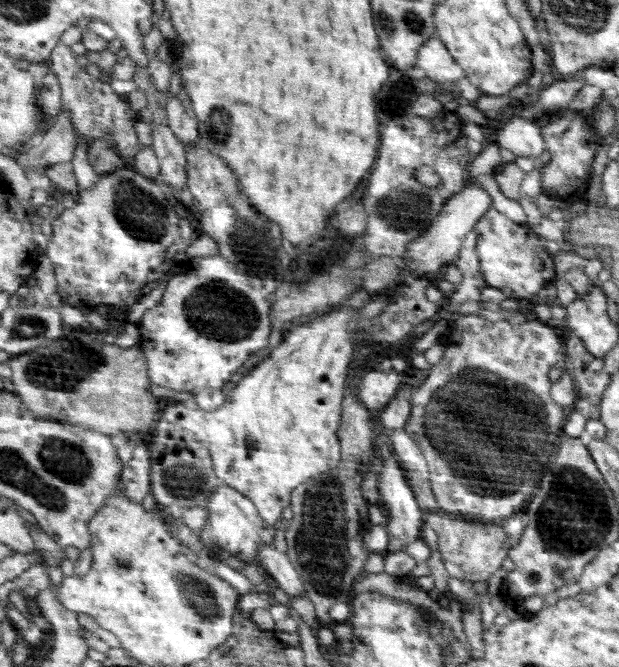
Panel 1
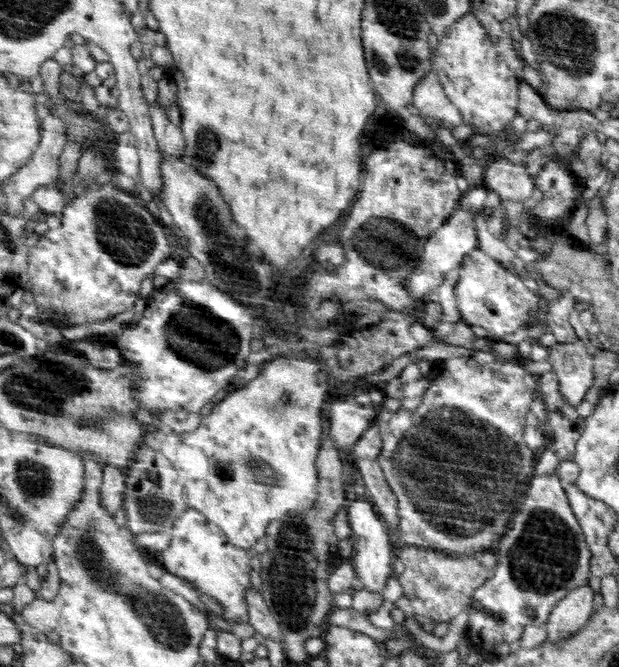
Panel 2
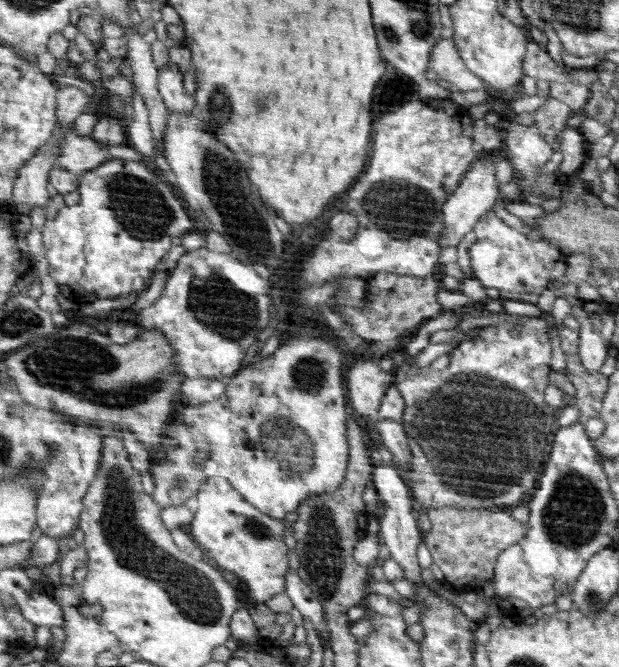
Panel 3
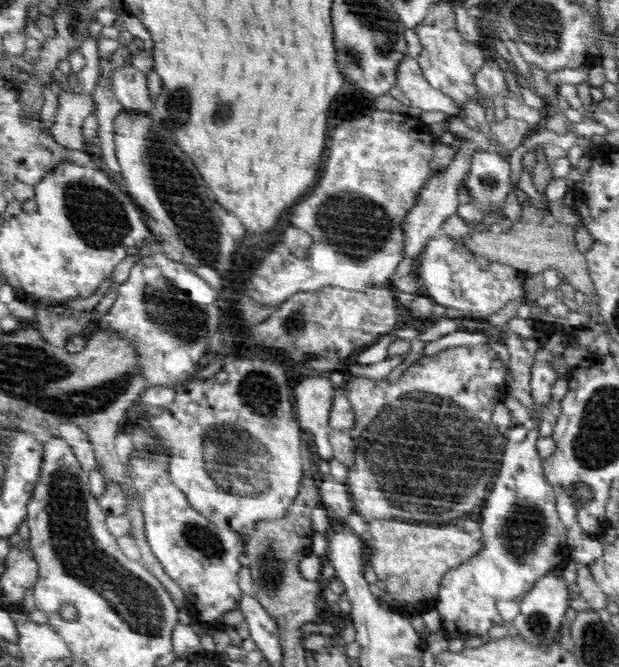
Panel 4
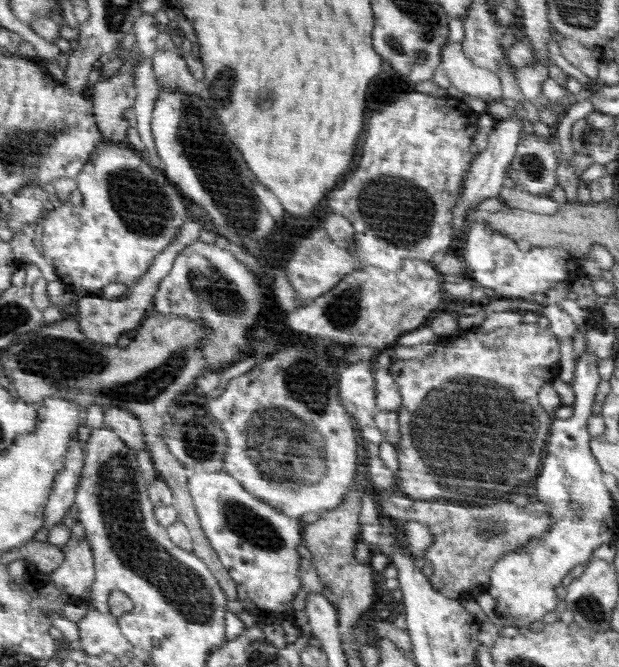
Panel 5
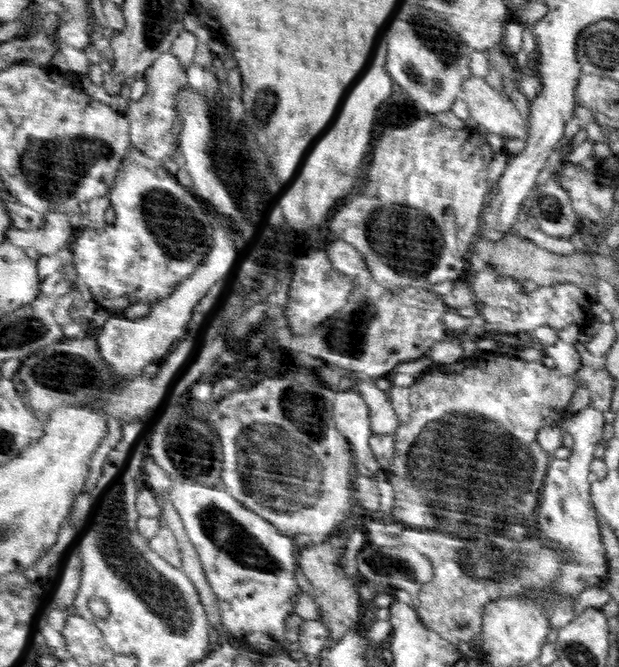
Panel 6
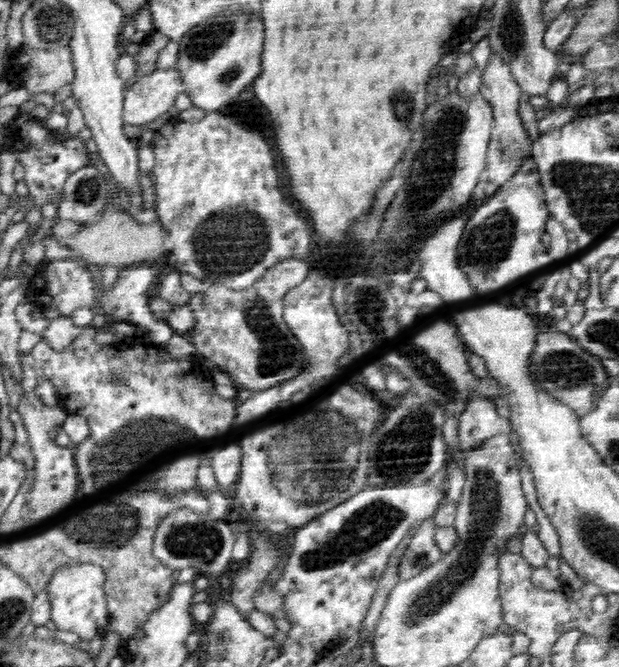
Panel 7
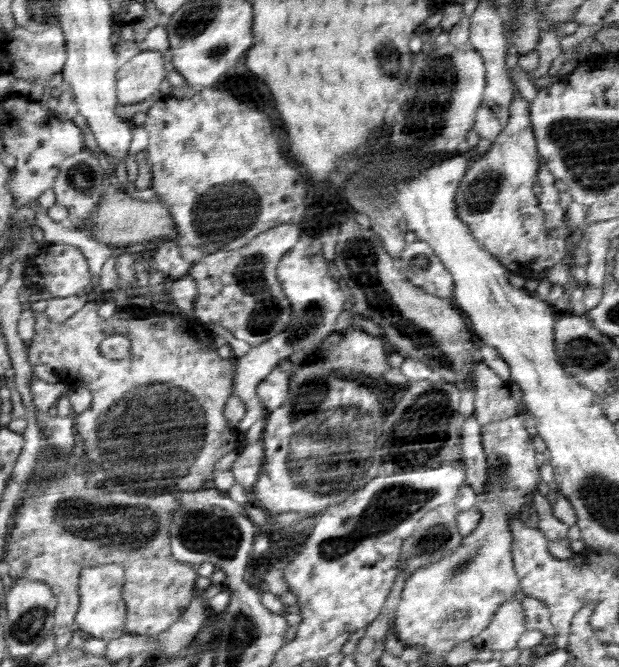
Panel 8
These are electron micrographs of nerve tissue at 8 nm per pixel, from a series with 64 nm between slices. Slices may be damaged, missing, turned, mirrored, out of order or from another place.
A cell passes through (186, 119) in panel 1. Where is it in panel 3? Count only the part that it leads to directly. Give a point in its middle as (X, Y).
(171, 89)

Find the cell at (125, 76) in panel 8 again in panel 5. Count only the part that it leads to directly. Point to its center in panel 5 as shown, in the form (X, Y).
(475, 82)

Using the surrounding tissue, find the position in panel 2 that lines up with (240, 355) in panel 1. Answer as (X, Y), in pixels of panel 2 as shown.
(218, 383)

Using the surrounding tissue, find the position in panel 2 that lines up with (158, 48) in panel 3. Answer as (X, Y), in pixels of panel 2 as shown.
(148, 73)

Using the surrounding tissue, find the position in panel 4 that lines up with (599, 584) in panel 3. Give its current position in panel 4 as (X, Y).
(545, 605)

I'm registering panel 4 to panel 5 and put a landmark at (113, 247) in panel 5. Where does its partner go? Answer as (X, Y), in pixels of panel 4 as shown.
(68, 255)

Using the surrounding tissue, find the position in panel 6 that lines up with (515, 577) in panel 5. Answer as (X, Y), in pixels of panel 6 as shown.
(507, 615)

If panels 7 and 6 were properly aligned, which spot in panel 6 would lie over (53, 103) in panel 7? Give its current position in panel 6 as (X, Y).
(593, 127)

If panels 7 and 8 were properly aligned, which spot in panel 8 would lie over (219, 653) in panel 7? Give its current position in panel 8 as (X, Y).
(240, 641)

